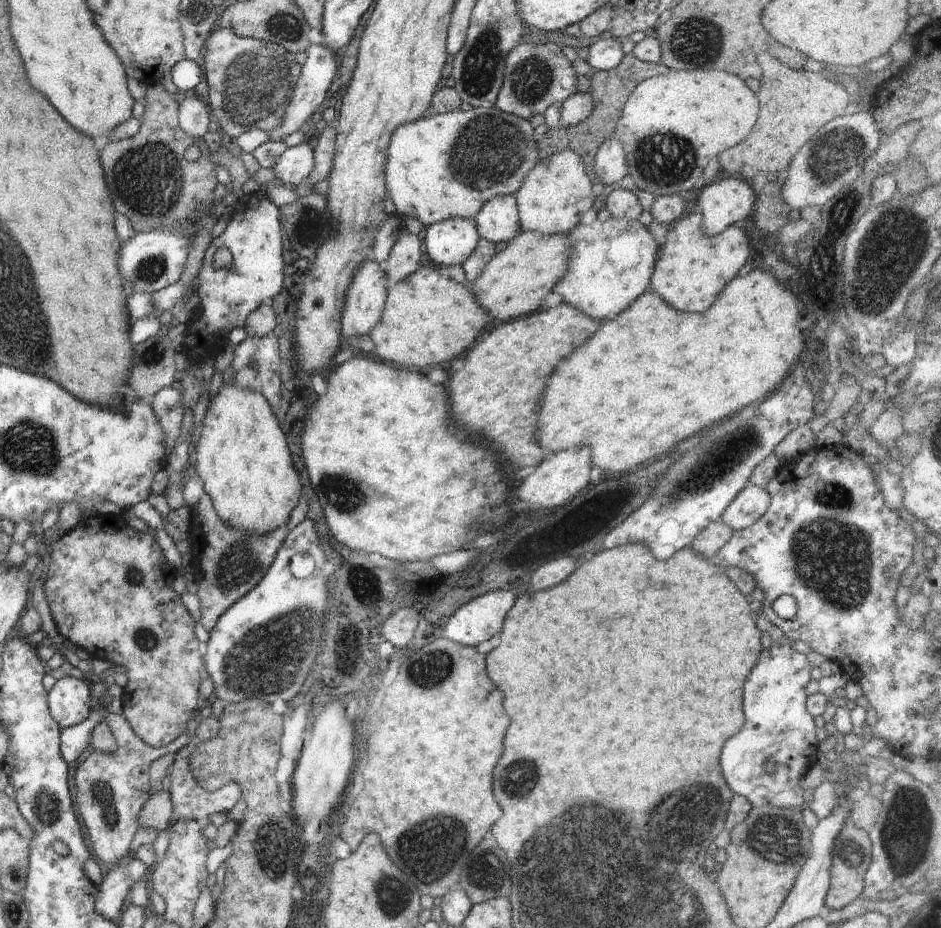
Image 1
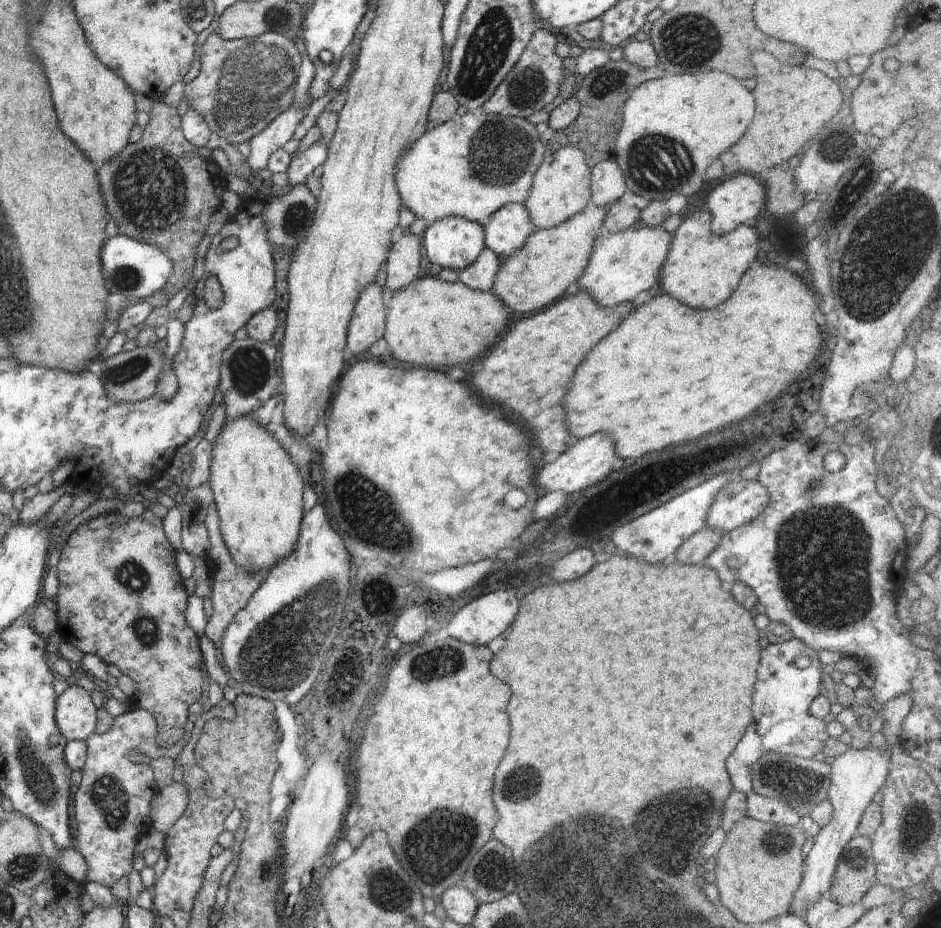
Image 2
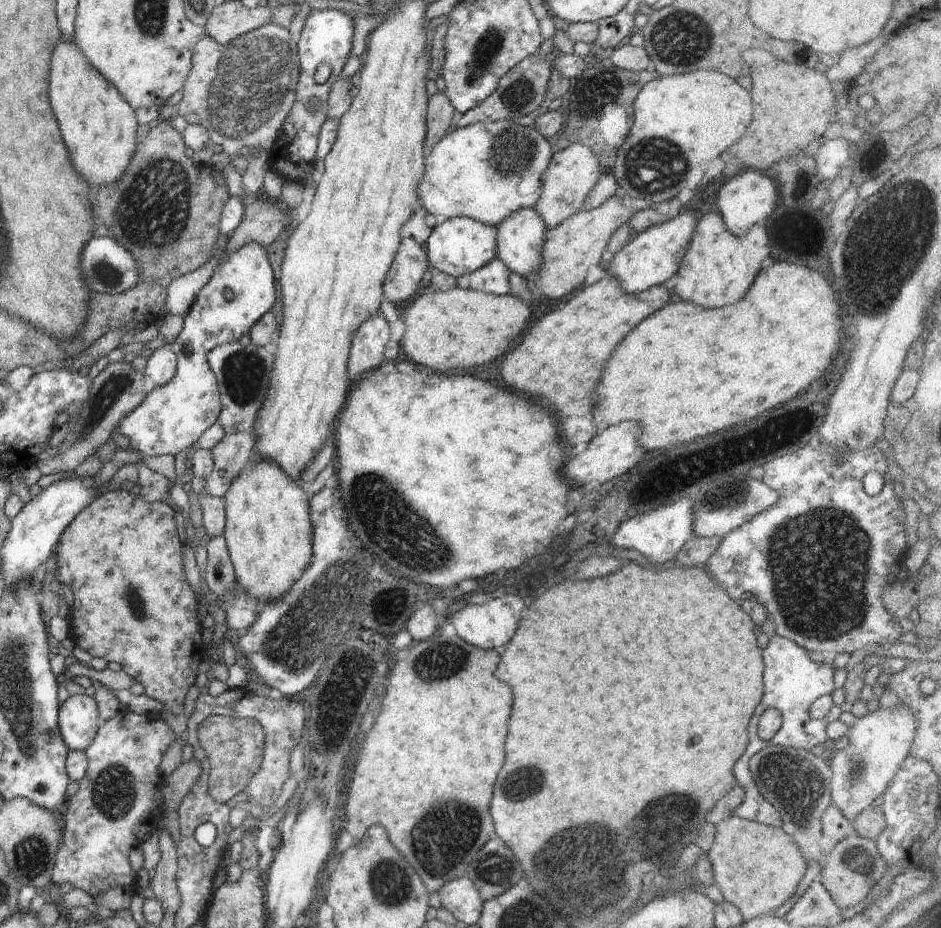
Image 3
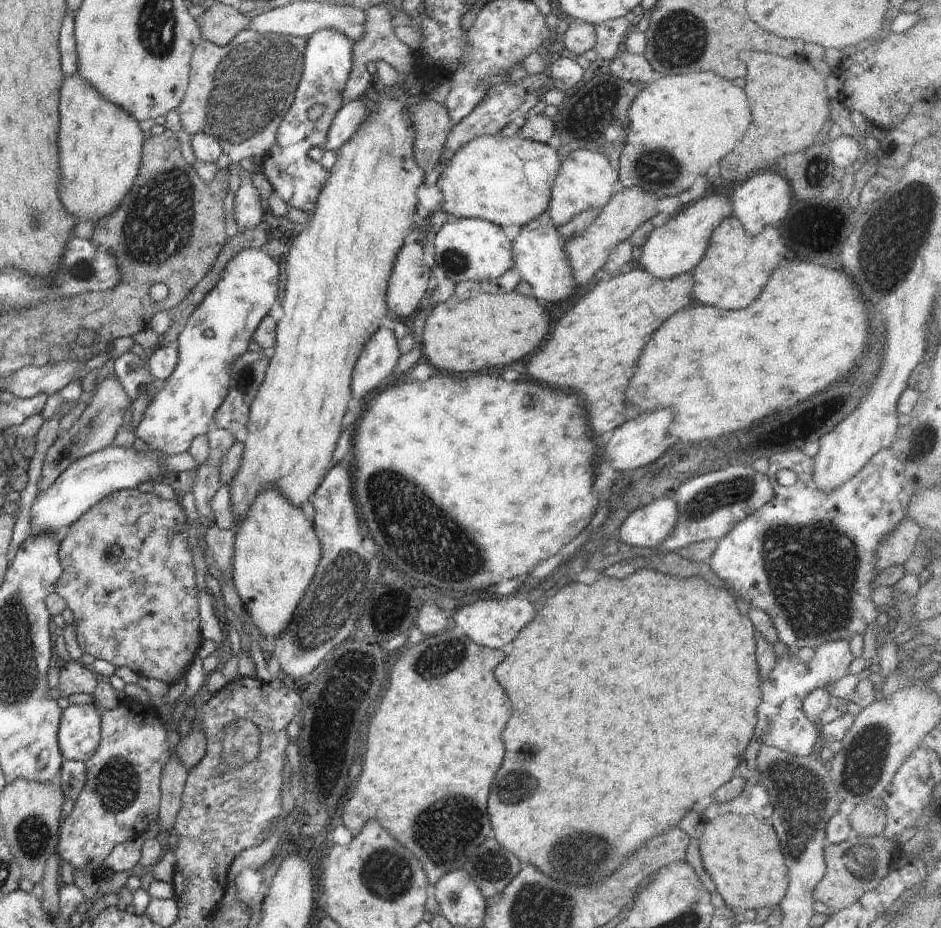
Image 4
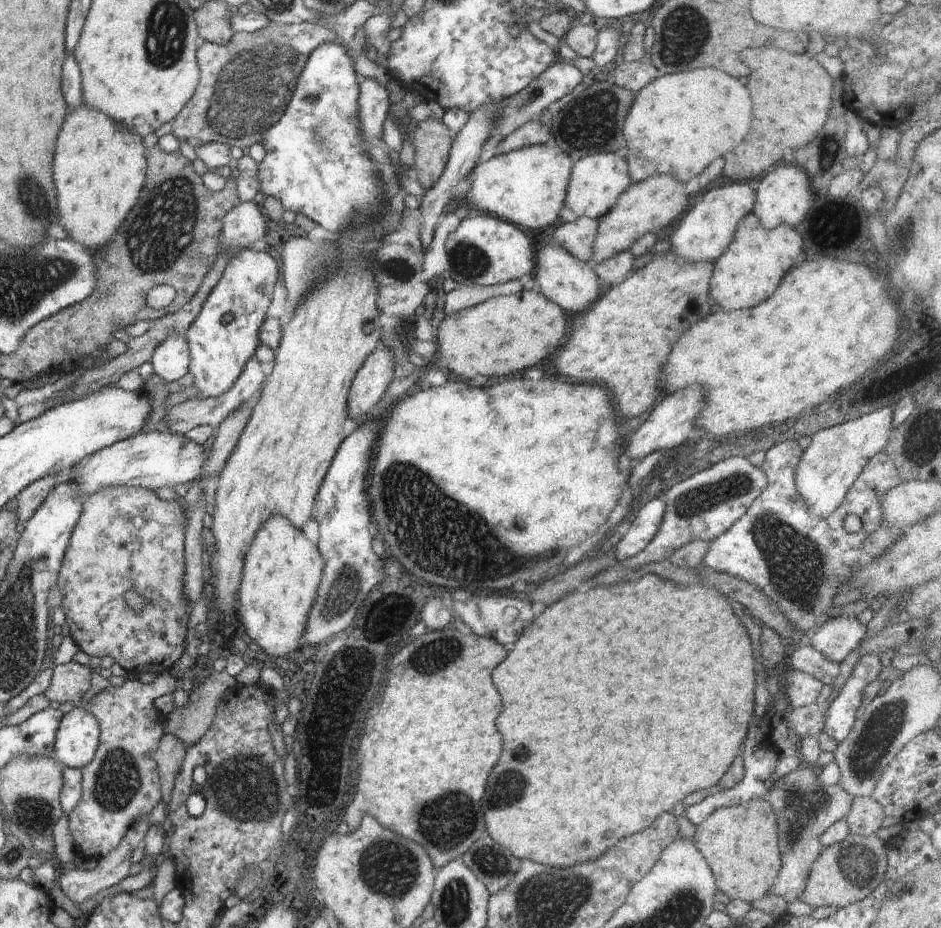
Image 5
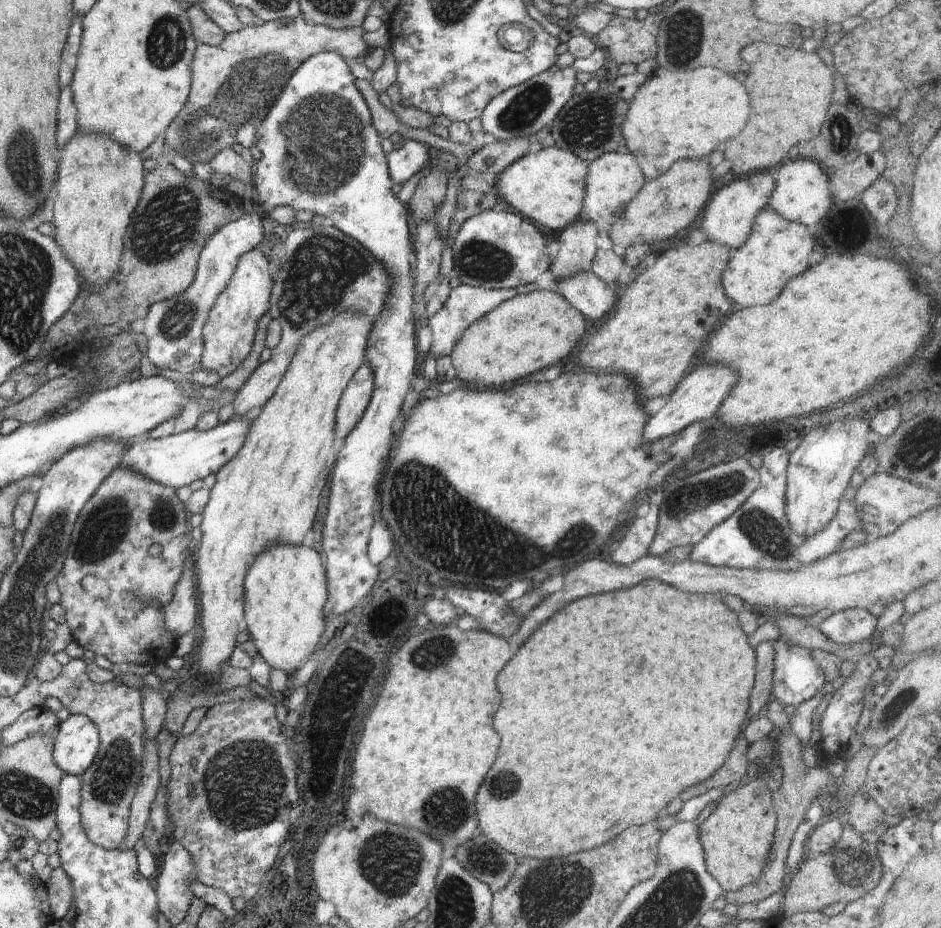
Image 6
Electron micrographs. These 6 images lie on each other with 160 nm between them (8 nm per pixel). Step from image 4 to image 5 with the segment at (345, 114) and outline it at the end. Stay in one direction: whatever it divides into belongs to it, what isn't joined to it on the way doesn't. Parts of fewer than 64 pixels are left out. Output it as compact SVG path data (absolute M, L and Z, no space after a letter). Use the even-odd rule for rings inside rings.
M366 77L359 86L359 117L365 142L383 134L383 124L389 115L389 92L374 77Z

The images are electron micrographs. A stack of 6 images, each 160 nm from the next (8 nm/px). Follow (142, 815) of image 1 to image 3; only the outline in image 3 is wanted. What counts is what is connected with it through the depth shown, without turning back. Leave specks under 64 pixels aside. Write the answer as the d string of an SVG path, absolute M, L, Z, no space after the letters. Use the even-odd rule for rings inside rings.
M191 759L184 762L165 778L165 786L162 790L164 796L163 822L159 828L164 826L164 830L170 834L174 844L180 841L180 828L178 821L178 810L186 794L190 794L194 784L201 776L201 766L196 760Z

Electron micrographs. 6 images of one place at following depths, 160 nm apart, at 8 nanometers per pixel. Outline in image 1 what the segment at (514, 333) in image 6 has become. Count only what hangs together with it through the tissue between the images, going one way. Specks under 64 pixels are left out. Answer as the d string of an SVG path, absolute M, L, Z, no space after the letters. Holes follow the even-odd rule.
M420 267L405 280L389 286L380 322L368 336L375 345L373 353L381 360L426 371L442 367L443 363L457 364L460 354L493 324L490 314L484 312L467 286L452 280L444 271Z

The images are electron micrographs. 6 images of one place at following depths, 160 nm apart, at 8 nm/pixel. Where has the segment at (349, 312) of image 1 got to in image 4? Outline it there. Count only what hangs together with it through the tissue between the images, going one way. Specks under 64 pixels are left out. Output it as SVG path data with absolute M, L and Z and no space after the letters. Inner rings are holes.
M384 327L378 328L370 336L352 372L354 400L365 400L393 375L401 356L397 345L395 334Z

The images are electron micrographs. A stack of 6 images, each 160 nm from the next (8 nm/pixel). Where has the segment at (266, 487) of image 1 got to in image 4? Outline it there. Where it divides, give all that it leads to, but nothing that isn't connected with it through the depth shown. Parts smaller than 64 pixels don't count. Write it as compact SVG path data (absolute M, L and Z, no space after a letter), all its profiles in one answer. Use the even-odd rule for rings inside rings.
M266 488L256 496L250 506L250 512L244 516L242 522L235 524L234 555L232 560L233 580L236 592L244 604L243 608L250 618L257 636L272 636L278 638L286 632L288 622L296 610L296 604L302 600L304 592L308 590L312 578L318 568L321 552L318 538L316 537L313 522L310 522L301 507L294 506L278 488Z

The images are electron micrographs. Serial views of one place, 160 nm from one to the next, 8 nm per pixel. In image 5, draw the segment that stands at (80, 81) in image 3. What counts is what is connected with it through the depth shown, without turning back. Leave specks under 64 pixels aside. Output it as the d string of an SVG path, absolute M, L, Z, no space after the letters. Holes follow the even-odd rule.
M82 104L65 117L54 154L54 182L58 190L58 222L66 230L67 239L81 244L91 254L104 249L114 240L126 214L138 202L138 192L147 179L147 150L143 138L130 132L119 122L99 110Z

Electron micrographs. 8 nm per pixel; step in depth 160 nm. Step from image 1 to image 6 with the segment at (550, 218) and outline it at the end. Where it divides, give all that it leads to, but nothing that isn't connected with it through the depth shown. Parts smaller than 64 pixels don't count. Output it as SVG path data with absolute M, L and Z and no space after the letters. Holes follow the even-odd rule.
M603 154L588 165L583 219L594 222L602 230L610 228L645 182L643 170L638 166L633 154Z

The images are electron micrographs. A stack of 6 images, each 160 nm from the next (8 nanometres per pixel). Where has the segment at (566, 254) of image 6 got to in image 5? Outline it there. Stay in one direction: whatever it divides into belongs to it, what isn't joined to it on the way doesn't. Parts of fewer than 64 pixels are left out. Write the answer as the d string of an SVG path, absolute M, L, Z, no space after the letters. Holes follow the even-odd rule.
M578 217L577 220L563 223L554 232L556 244L564 247L572 256L591 263L593 258L593 246L599 221L590 217Z

